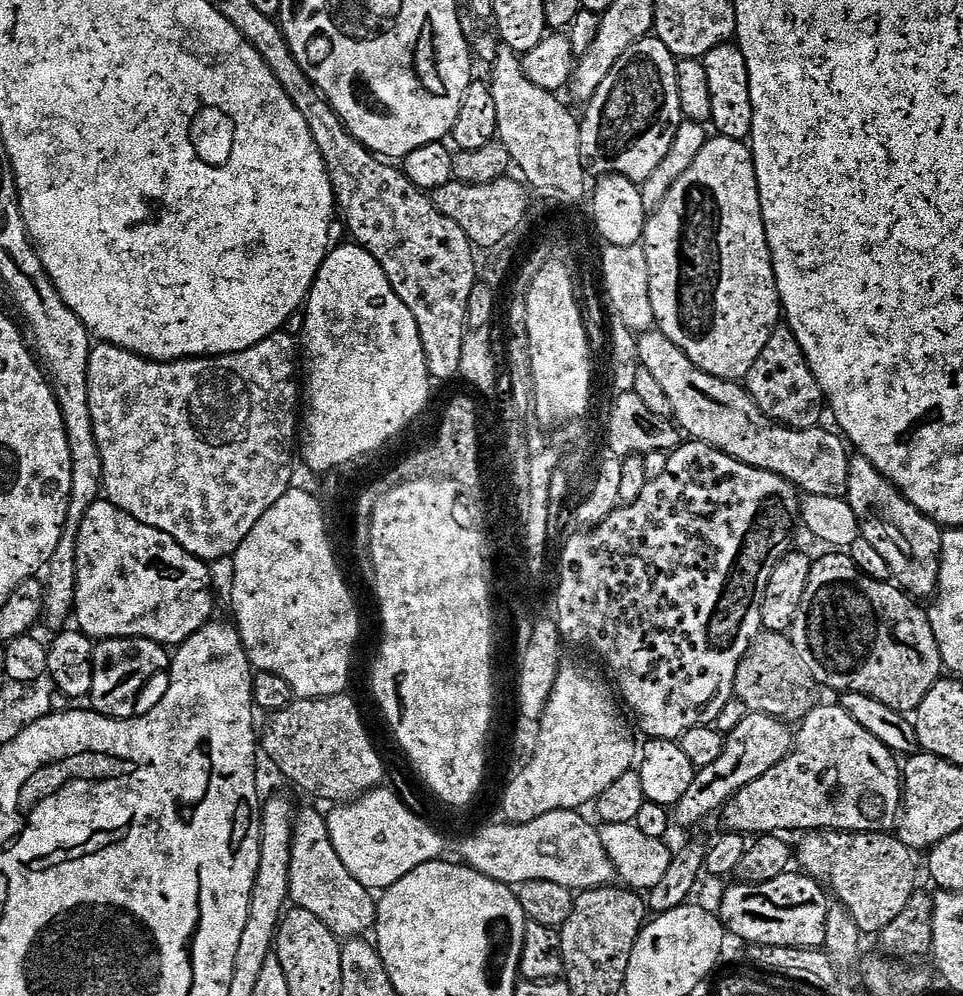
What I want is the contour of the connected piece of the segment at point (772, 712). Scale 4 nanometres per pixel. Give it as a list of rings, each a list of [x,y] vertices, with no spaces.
[[[761,631],[760,635],[753,640],[752,645],[746,650],[743,658],[740,659],[738,674],[734,678],[735,699],[737,701],[740,699],[748,712],[761,712],[785,722],[799,722],[805,716],[809,716],[818,707],[816,691],[818,691],[818,685],[813,680],[812,675],[804,668],[804,663],[798,658],[792,645],[791,635],[783,632]]]

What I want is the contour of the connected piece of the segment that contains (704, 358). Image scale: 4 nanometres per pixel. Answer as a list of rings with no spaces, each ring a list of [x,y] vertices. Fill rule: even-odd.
[[[719,134],[708,138],[701,152],[693,158],[689,169],[670,186],[665,200],[647,217],[642,245],[646,264],[649,266],[650,316],[651,319],[656,319],[655,327],[658,331],[666,334],[666,338],[670,338],[674,346],[683,350],[690,362],[694,362],[694,366],[706,370],[706,374],[734,381],[747,377],[750,366],[766,346],[782,316],[780,298],[776,294],[776,279],[772,273],[772,258],[768,254],[768,239],[764,237],[764,220],[760,216],[760,196],[756,192],[756,173],[752,170],[751,147],[745,141],[731,140]]]

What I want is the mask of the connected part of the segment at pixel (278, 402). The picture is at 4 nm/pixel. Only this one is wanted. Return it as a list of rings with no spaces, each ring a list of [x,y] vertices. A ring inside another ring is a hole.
[[[284,330],[275,332],[270,338],[258,342],[258,346],[250,346],[250,350],[242,350],[241,352],[235,352],[229,356],[189,358],[187,360],[170,360],[167,362],[163,360],[148,360],[144,356],[139,356],[133,352],[127,352],[113,344],[93,343],[92,353],[88,359],[88,401],[90,402],[90,418],[94,422],[94,438],[98,442],[98,450],[102,458],[102,470],[104,471],[102,488],[106,493],[106,499],[114,506],[118,506],[126,514],[138,518],[138,522],[142,522],[146,526],[154,526],[154,530],[162,530],[162,534],[170,534],[170,538],[174,538],[174,542],[178,542],[178,546],[182,546],[190,554],[197,556],[199,560],[213,562],[212,560],[220,560],[223,556],[225,556],[225,558],[235,556],[238,546],[242,546],[246,534],[250,534],[250,530],[254,530],[258,518],[262,518],[262,514],[266,514],[266,510],[270,510],[270,506],[274,506],[274,502],[278,502],[278,498],[282,498],[282,494],[286,494],[293,487],[292,452],[294,456],[298,448],[298,401],[302,396],[302,388],[298,383],[298,344],[297,341],[295,344],[286,333],[287,331]]]

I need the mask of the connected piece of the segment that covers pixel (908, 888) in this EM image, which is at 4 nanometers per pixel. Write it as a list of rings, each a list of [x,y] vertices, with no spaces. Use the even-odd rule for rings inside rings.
[[[817,830],[801,835],[794,860],[799,869],[817,880],[844,904],[859,930],[879,935],[904,910],[916,892],[913,849],[886,832]]]

